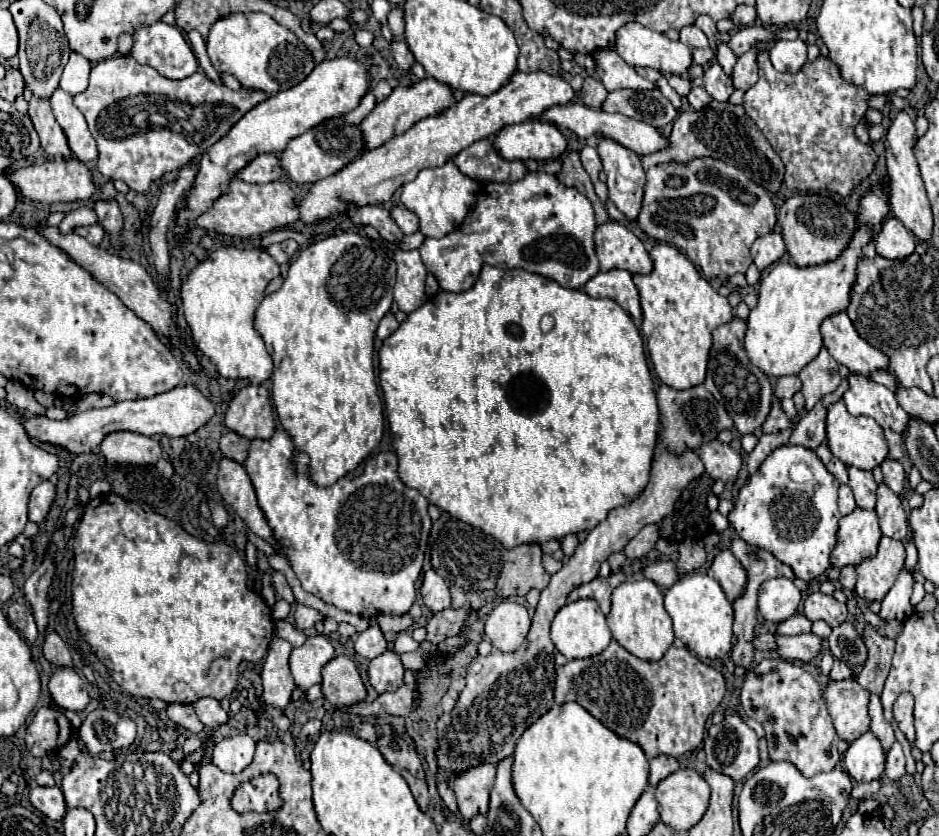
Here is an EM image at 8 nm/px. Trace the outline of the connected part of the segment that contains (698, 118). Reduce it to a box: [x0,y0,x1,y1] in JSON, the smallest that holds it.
[641,101,785,191]

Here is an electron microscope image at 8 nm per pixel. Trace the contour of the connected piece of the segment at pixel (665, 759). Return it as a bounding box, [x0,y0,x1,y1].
[649,755,679,787]

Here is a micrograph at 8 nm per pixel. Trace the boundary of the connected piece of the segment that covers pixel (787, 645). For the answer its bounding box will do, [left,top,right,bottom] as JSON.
[777,633,823,663]

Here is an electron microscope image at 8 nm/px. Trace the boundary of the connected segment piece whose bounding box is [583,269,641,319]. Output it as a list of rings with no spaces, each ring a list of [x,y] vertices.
[[[607,271],[597,273],[589,283],[583,287],[583,291],[595,299],[613,299],[617,301],[633,319],[641,319],[641,305],[639,305],[639,293],[633,285],[633,275],[629,271]]]

